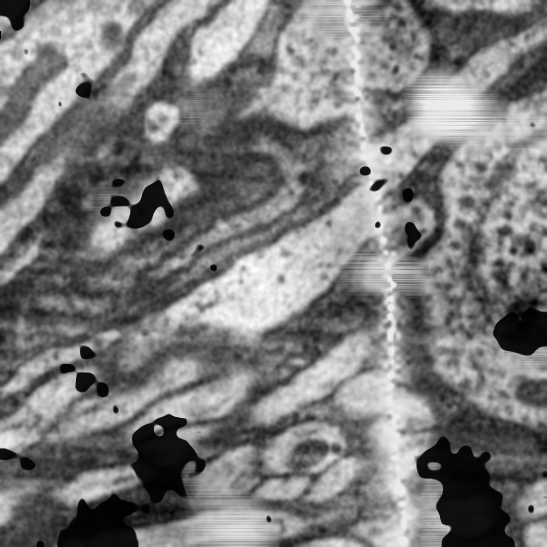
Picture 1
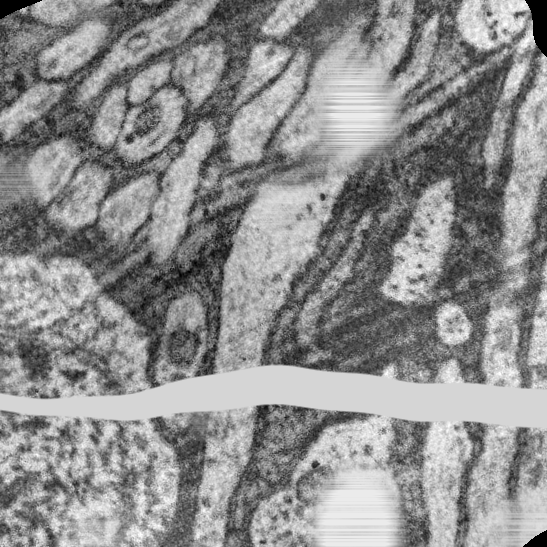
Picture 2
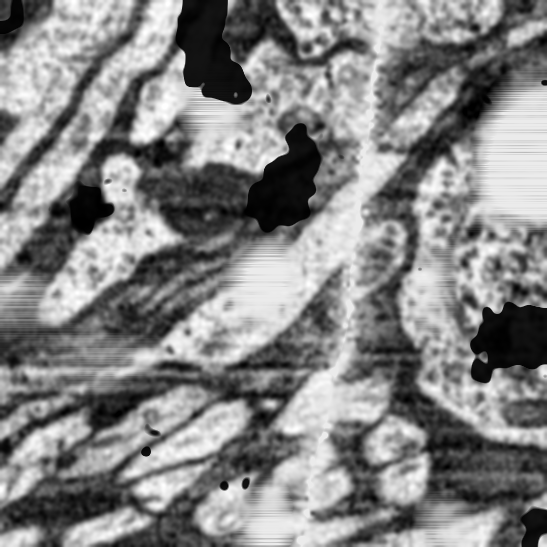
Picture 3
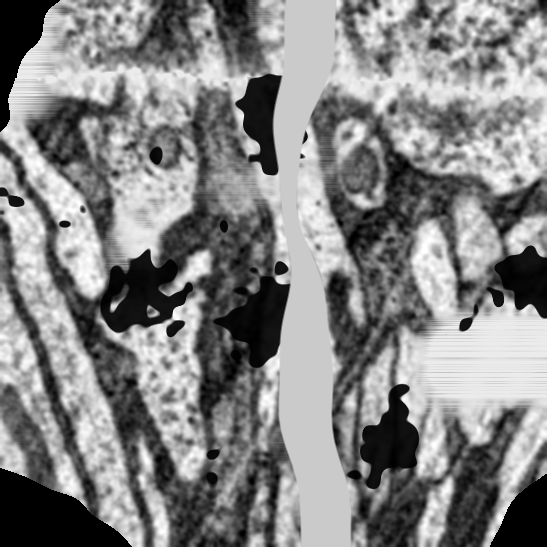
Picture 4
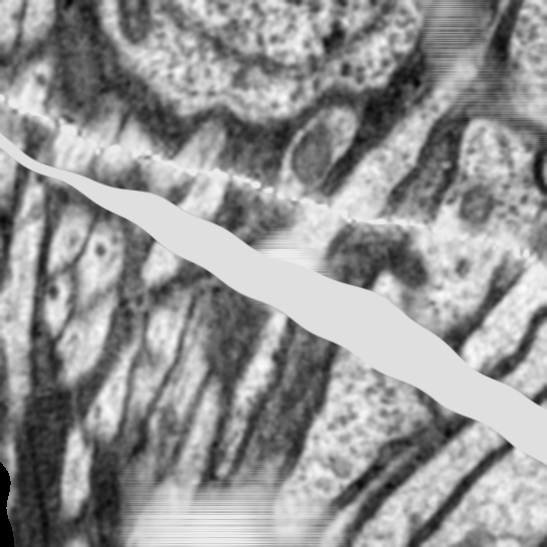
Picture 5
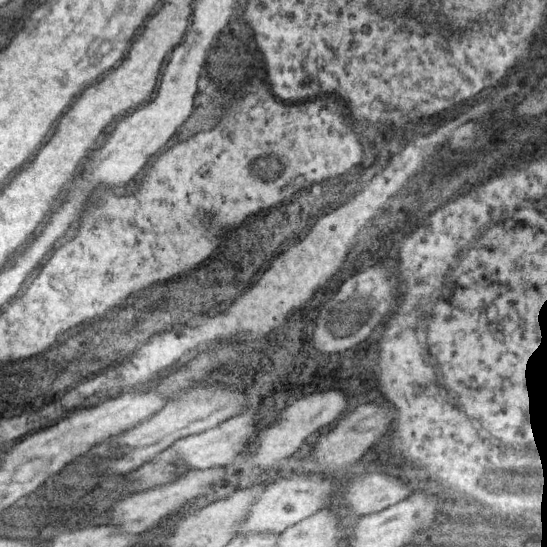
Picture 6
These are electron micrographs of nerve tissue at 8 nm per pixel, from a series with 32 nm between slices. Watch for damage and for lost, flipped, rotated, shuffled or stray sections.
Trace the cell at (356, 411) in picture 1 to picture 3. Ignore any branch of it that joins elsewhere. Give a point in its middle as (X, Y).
(362, 403)

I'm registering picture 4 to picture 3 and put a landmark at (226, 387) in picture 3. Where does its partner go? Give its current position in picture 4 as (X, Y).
(386, 350)

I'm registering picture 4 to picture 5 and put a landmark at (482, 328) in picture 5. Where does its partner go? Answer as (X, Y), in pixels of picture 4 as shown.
(98, 257)

